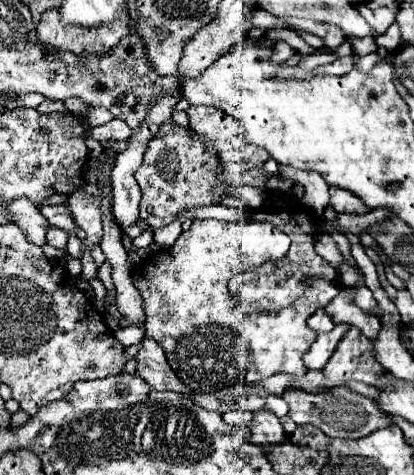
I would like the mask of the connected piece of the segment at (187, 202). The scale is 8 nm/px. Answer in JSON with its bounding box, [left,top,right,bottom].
[134,127,224,229]

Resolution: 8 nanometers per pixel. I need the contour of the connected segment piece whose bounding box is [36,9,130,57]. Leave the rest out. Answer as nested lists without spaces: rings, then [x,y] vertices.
[[[50,9],[50,11],[46,11],[46,13],[42,15],[42,19],[40,19],[38,27],[36,27],[36,31],[38,31],[38,41],[42,41],[42,45],[44,45],[48,51],[72,51],[72,53],[78,55],[78,57],[90,57],[90,55],[94,53],[94,55],[100,57],[100,55],[110,53],[110,49],[114,49],[114,45],[118,45],[118,41],[130,33],[130,29],[128,29],[128,21],[130,21],[130,19],[128,19],[126,15],[128,15],[128,13],[122,11],[122,13],[118,13],[116,21],[112,21],[112,23],[108,23],[108,25],[98,25],[98,27],[94,27],[94,29],[82,29],[82,27],[74,27],[74,25],[64,25],[64,23],[60,23],[58,11],[56,11],[56,9]]]

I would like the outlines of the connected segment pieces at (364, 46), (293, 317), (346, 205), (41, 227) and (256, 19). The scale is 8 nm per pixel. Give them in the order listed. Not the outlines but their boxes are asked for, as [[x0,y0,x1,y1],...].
[[352,37,378,57],[132,219,340,393],[330,187,368,213],[6,199,48,245],[252,9,290,29]]

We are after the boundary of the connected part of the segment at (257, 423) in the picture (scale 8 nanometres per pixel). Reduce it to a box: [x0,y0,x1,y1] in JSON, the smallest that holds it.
[250,409,286,449]

